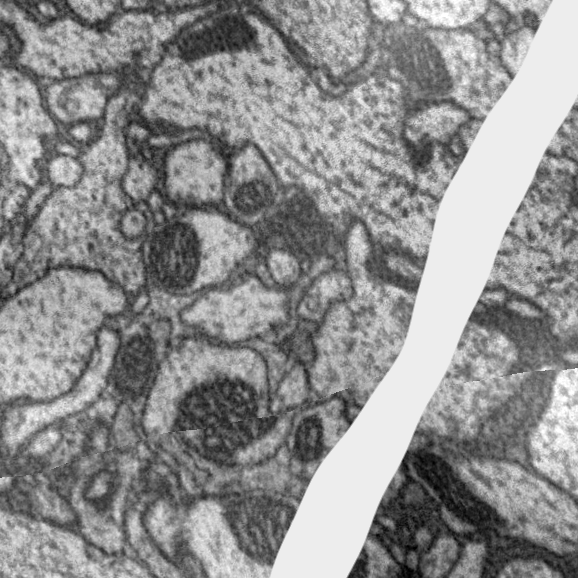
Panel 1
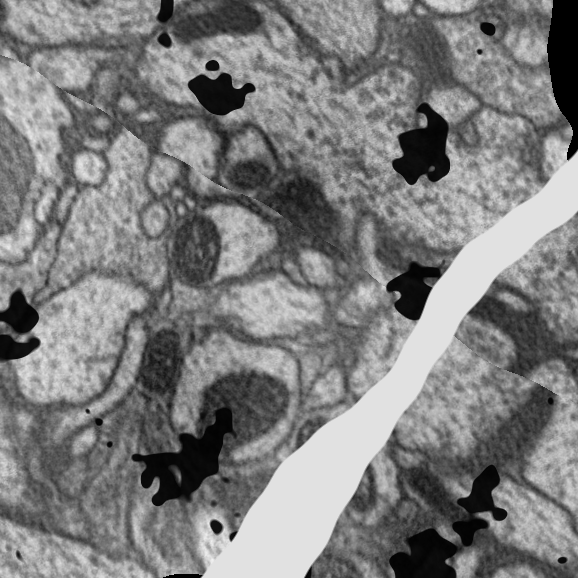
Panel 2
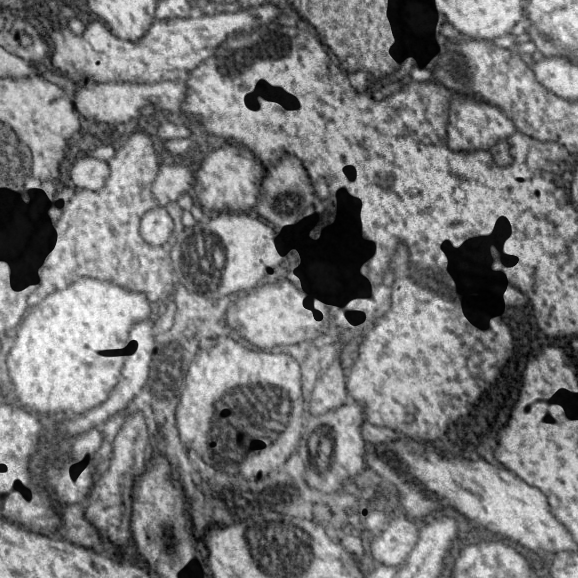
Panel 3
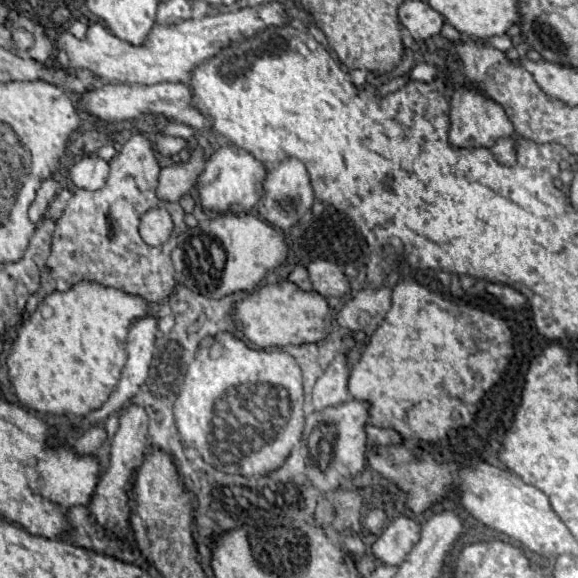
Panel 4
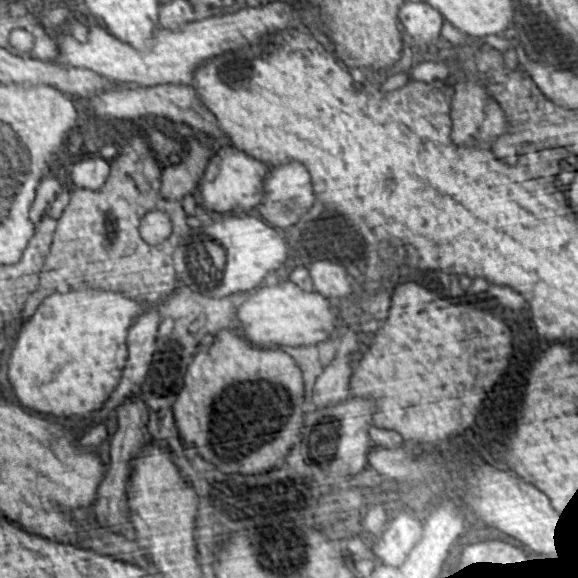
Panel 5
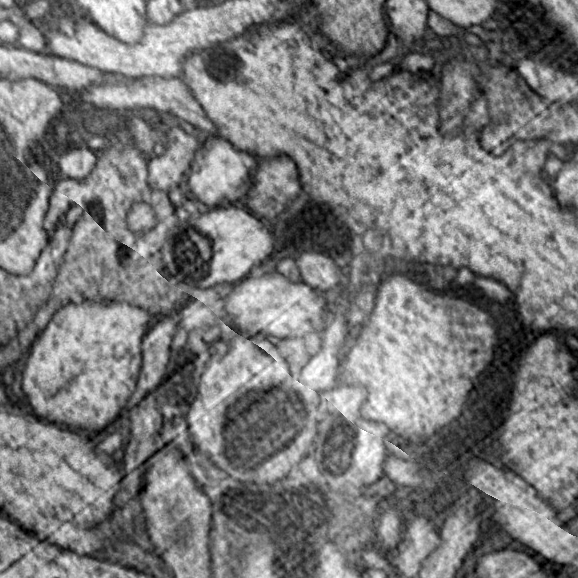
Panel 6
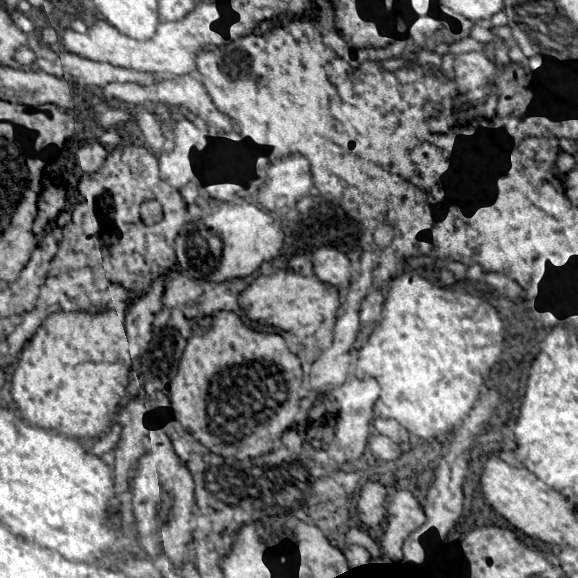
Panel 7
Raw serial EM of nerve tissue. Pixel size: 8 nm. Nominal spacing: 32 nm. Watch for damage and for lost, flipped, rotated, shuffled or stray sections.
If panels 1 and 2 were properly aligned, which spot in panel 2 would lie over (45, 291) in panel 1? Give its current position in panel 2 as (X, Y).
(78, 294)

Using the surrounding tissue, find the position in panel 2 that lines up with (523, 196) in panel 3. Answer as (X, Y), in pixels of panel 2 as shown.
(492, 174)

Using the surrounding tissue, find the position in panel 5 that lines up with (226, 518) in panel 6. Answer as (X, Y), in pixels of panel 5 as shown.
(212, 509)

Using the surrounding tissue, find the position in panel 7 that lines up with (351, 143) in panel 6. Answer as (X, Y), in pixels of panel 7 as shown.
(362, 138)

